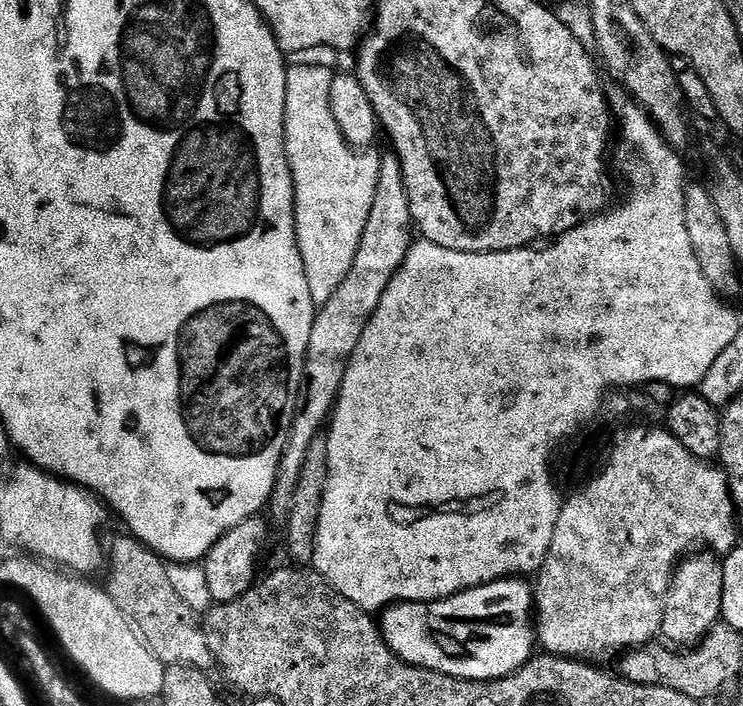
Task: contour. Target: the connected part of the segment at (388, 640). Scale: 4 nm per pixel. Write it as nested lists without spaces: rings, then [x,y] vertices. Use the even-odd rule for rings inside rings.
[[[524,578],[479,584],[444,600],[397,602],[383,609],[378,623],[384,643],[414,668],[429,668],[459,680],[500,680],[533,659],[534,588]]]

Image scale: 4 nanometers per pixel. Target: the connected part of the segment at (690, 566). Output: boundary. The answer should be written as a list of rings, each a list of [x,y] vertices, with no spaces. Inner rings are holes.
[[[708,550],[689,555],[672,574],[672,585],[668,588],[667,596],[664,597],[664,617],[660,636],[672,646],[699,645],[708,631],[720,620],[721,606],[721,561]]]

